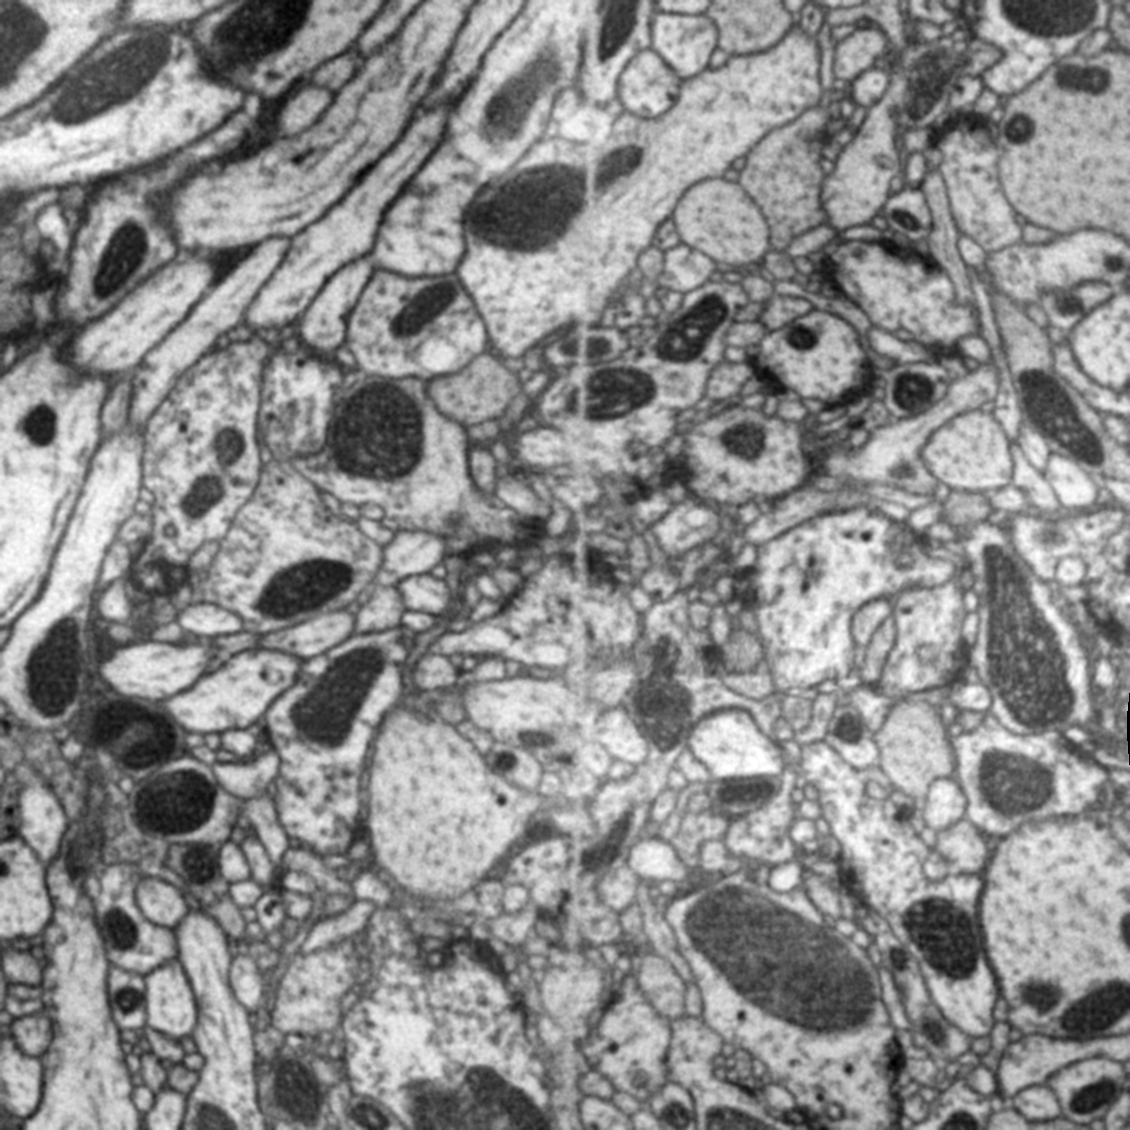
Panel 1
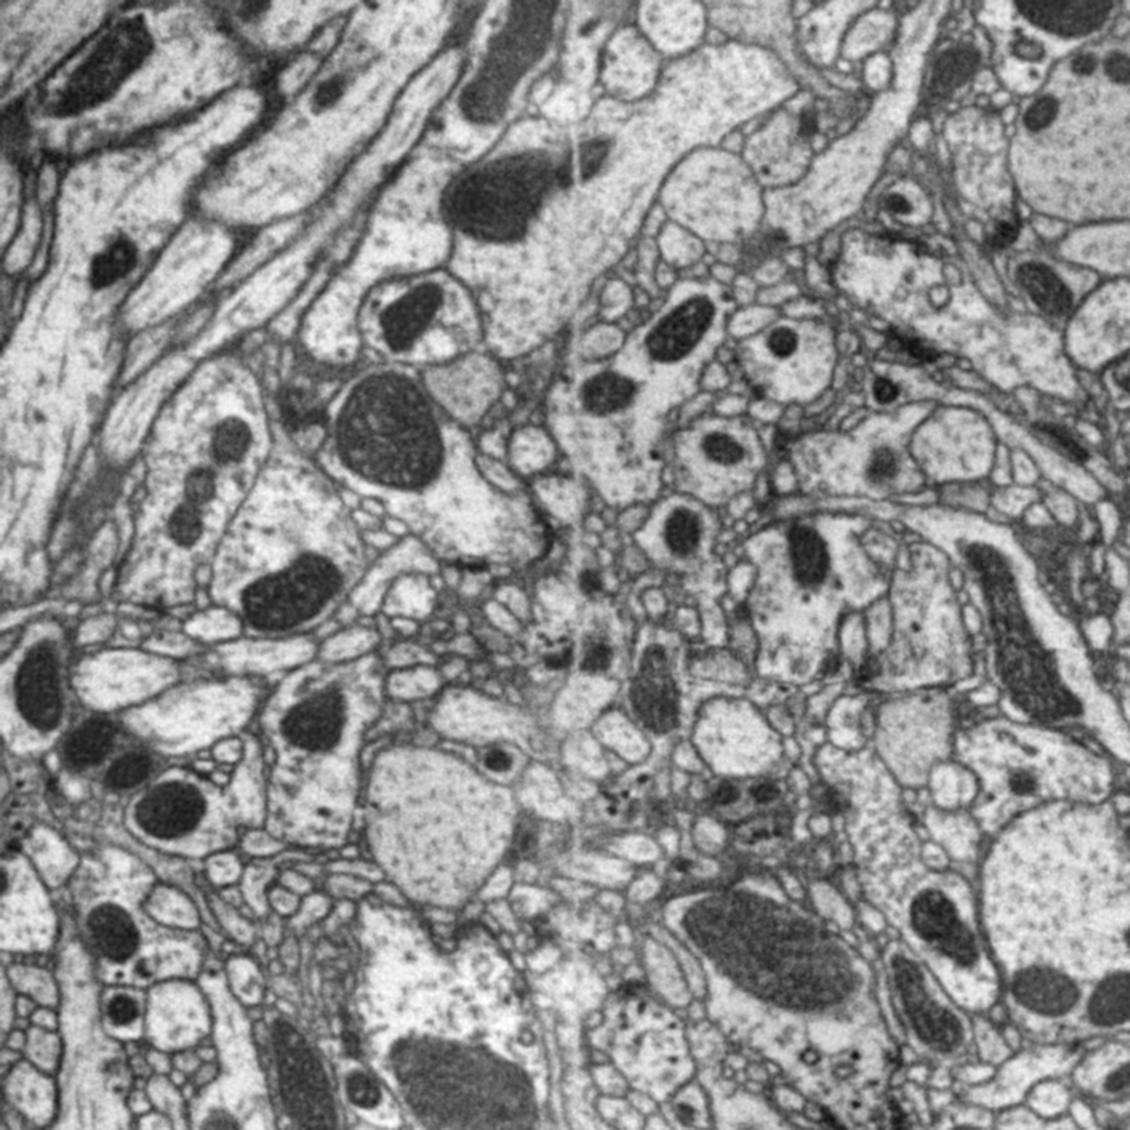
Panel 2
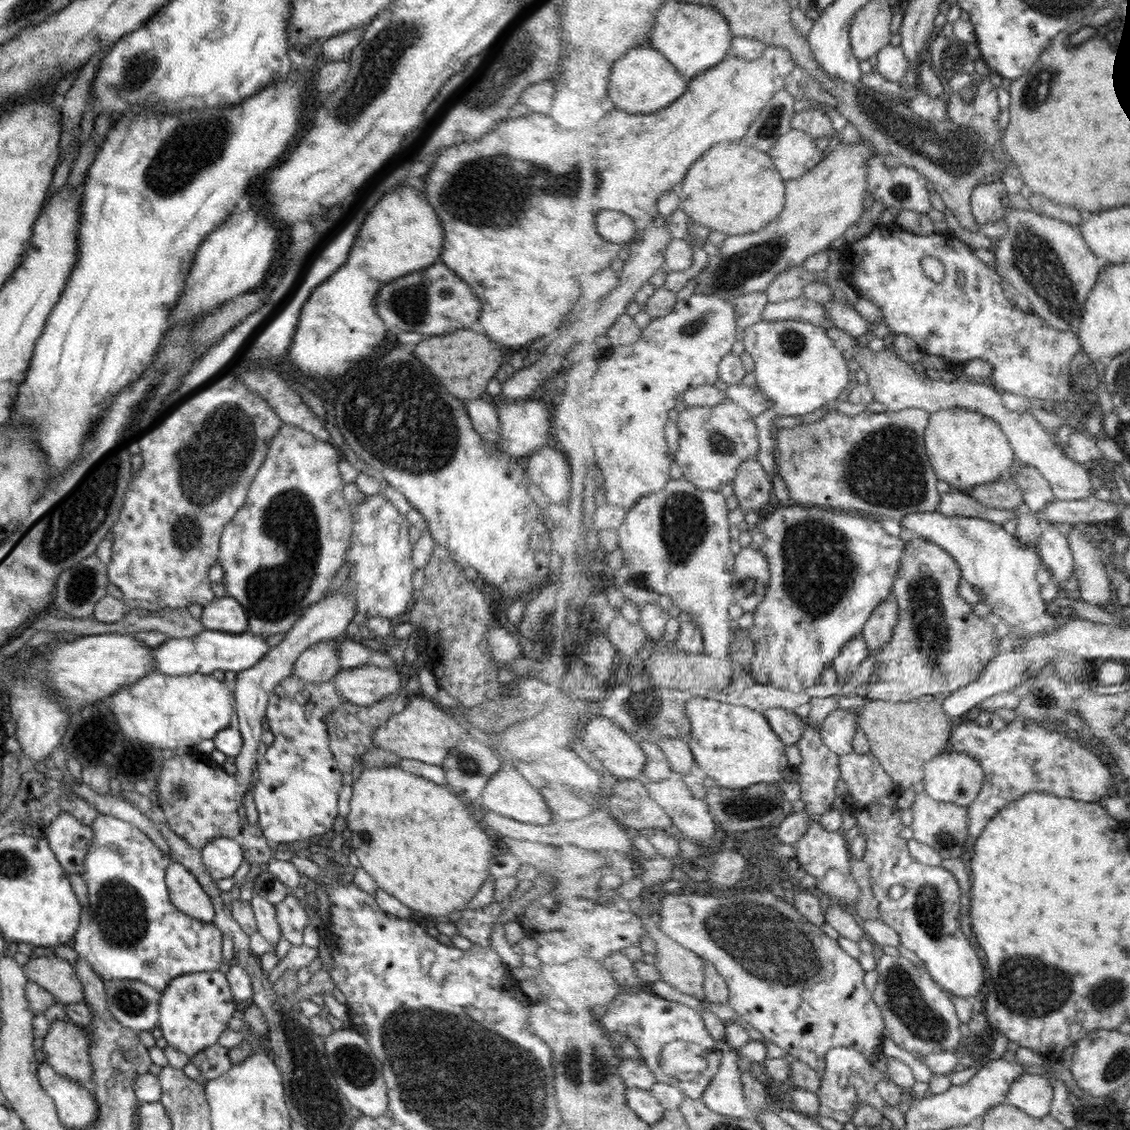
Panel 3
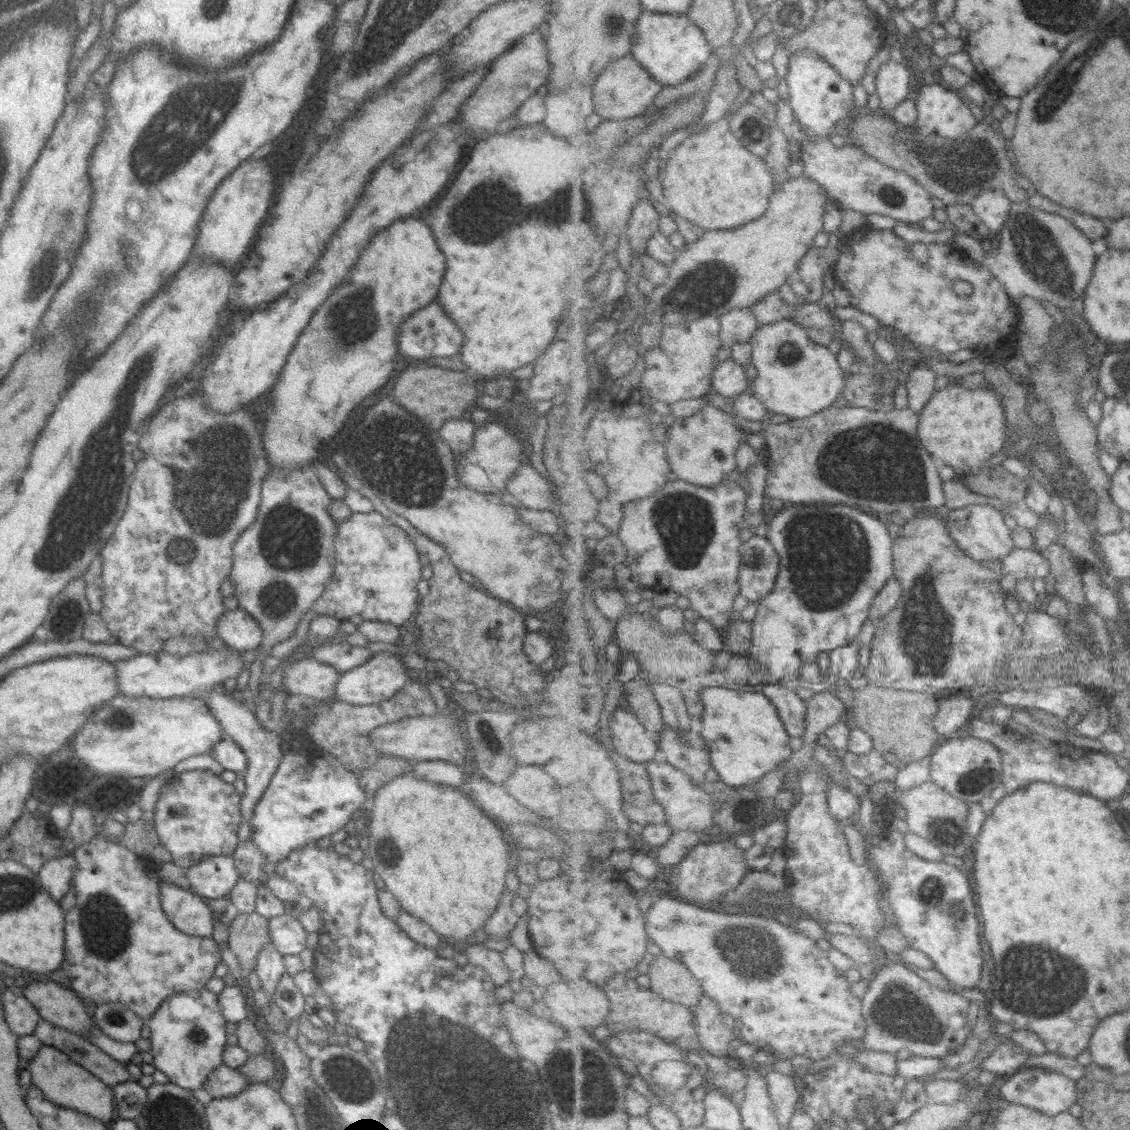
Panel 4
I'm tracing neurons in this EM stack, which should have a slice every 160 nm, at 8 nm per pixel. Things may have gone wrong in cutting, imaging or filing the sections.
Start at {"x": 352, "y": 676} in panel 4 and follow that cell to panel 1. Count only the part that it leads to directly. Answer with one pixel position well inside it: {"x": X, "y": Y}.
{"x": 433, "y": 670}

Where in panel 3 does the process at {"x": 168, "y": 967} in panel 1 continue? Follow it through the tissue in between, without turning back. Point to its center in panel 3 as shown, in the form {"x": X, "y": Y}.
{"x": 193, "y": 1012}

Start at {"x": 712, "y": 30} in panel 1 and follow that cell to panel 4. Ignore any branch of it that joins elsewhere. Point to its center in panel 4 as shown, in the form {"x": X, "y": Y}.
{"x": 673, "y": 49}

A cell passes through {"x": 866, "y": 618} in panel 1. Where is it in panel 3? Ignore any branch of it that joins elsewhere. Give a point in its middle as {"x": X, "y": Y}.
{"x": 846, "y": 664}

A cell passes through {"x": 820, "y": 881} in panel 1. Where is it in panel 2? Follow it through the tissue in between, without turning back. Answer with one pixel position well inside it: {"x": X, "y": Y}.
{"x": 828, "y": 902}

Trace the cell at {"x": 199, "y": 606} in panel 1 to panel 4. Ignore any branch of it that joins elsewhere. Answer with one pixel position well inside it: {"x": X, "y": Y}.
{"x": 235, "y": 628}

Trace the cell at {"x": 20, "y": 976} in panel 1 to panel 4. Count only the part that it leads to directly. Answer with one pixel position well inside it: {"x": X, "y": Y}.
{"x": 58, "y": 1006}

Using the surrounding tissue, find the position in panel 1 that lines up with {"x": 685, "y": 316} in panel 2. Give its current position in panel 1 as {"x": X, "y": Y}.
{"x": 700, "y": 323}

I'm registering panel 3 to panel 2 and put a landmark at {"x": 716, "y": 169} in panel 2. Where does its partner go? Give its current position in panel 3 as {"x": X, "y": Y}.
{"x": 737, "y": 170}

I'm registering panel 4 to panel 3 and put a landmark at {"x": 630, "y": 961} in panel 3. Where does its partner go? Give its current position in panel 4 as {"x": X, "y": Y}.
{"x": 622, "y": 973}

